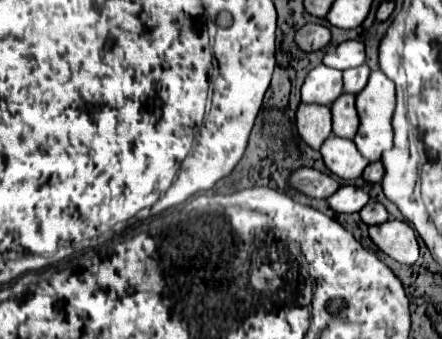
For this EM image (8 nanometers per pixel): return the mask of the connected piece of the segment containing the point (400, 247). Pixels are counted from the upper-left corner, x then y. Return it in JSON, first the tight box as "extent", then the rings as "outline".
{"extent":[368,220,418,266],"outline":[[[386,220],[386,224],[370,226],[368,232],[370,232],[372,242],[374,242],[384,254],[388,254],[390,258],[394,258],[396,262],[410,266],[410,264],[414,264],[414,262],[418,260],[418,240],[416,240],[416,232],[414,232],[414,228],[412,228],[408,222],[404,222],[404,220]]]}

